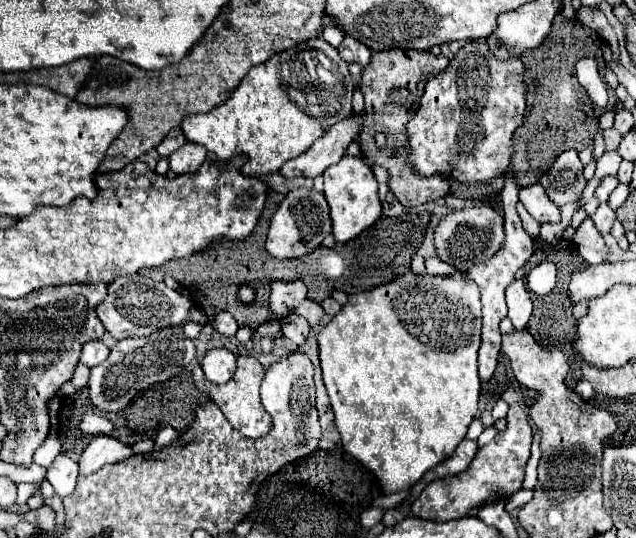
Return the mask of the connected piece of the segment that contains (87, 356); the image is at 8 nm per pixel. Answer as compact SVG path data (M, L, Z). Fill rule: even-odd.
M91 341L91 343L85 343L83 345L83 351L81 351L81 361L87 365L87 367L95 367L99 363L103 363L109 355L109 349L103 345L103 341Z

